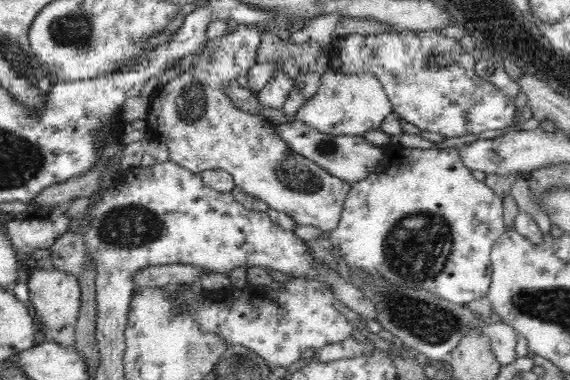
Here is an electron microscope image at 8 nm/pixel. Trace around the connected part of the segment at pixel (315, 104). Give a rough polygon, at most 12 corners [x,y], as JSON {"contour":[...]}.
{"contour":[[332,68],[294,118],[324,134],[363,135],[392,112],[375,74]]}

